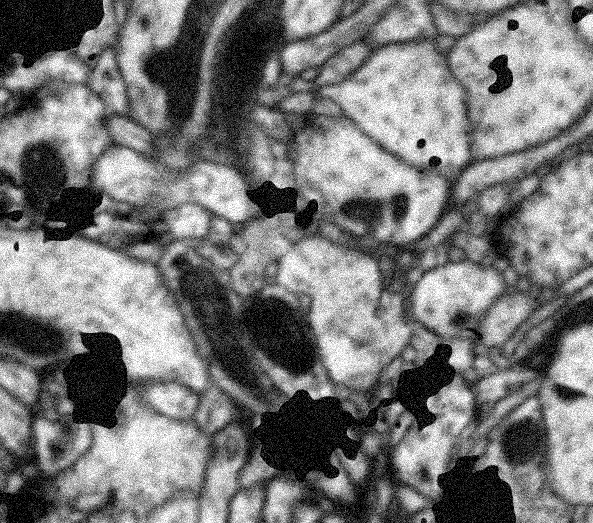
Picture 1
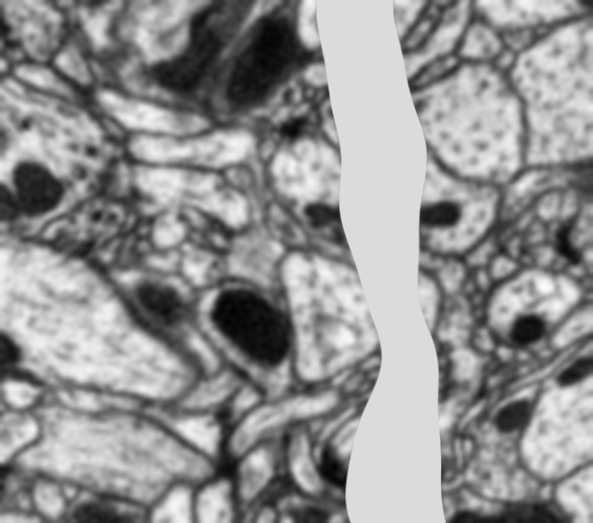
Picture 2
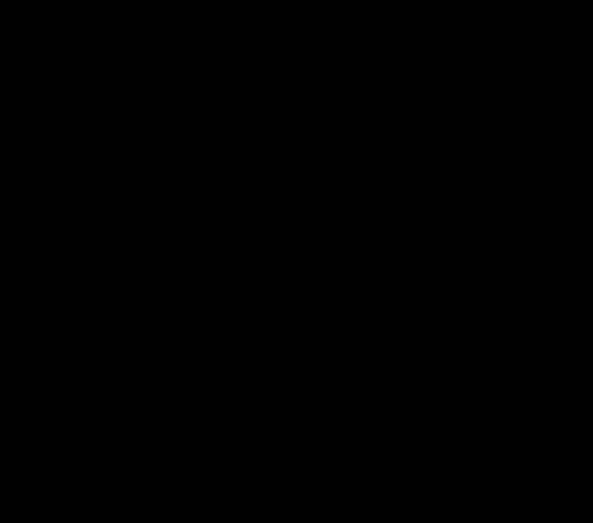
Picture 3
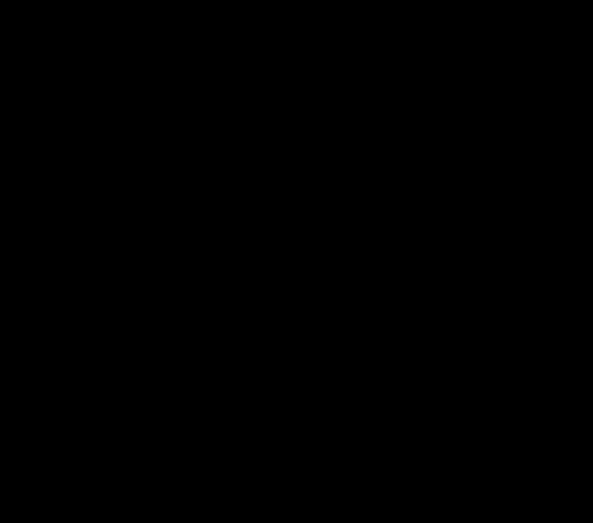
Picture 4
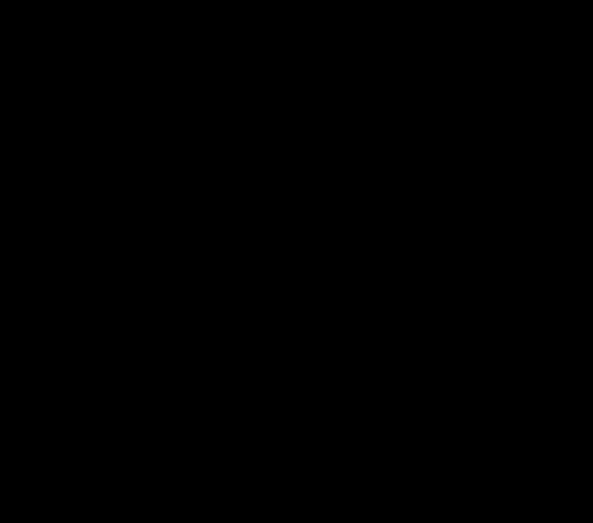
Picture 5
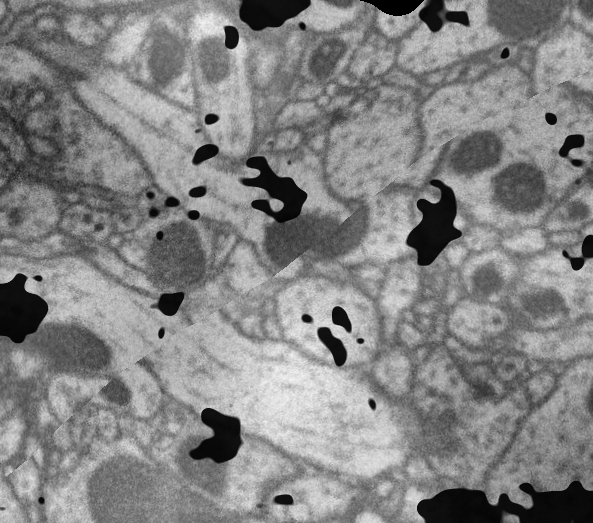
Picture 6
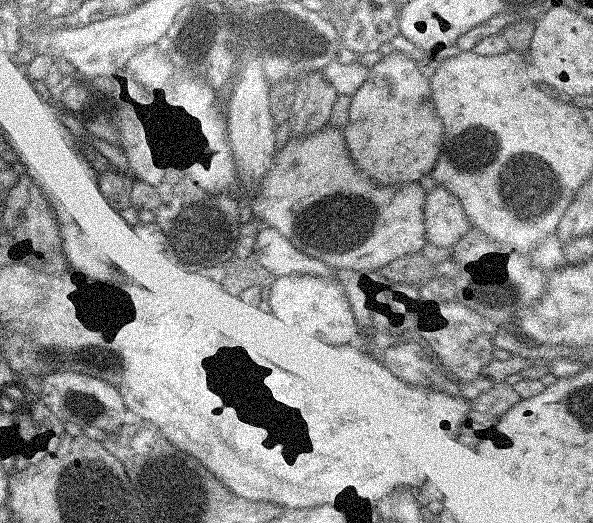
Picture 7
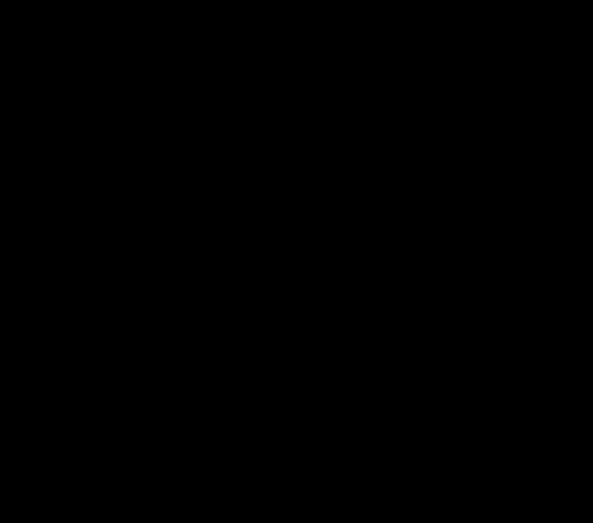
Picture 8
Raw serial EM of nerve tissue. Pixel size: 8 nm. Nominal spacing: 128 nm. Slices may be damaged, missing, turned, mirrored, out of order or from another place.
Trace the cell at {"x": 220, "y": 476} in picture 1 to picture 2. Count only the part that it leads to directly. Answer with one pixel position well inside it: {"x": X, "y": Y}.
{"x": 173, "y": 522}

